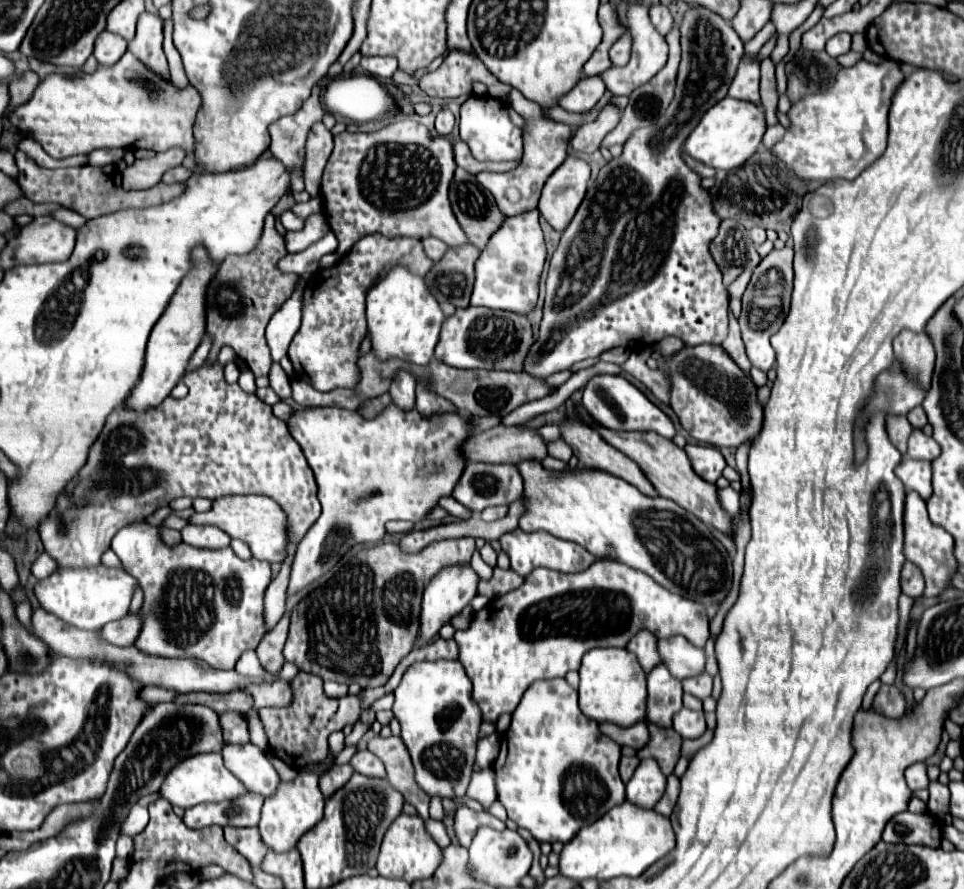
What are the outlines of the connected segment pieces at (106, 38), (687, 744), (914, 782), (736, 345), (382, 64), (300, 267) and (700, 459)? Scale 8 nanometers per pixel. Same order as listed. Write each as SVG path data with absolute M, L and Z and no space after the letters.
M104 29L98 39L96 39L96 47L94 47L94 55L98 59L98 63L102 65L114 65L124 53L126 53L126 39L122 39L120 35Z
M708 729L702 737L698 737L698 739L694 739L694 741L684 741L684 743L682 743L682 745L684 745L684 747L682 747L682 755L690 755L690 757L692 757L700 747L704 747L706 743L710 743L710 739L712 739L712 731Z
M914 763L910 765L906 771L904 771L904 777L906 777L906 783L912 791L918 791L918 789L928 789L928 775L926 775L926 763Z
M730 315L730 331L728 331L728 337L724 339L722 343L724 351L730 355L730 359L744 371L750 375L750 361L746 359L746 351L744 351L744 343L742 343L742 337L740 337L740 327L738 327L738 321L734 315Z
M362 57L360 67L368 75L372 75L372 77L376 77L380 81L386 81L386 79L390 79L394 75L394 71L398 69L398 63L396 63L394 57Z
M330 231L328 235L324 235L320 241L316 241L314 245L310 245L308 249L296 253L296 255L286 255L278 261L278 269L284 273L296 273L296 275L304 275L304 273L312 273L316 271L320 265L320 259L326 253L334 253L338 247L336 235Z
M686 445L684 447L694 471L698 471L698 475L702 479L706 479L708 483L716 483L716 479L722 475L726 461L722 457L722 453L716 447L710 445Z

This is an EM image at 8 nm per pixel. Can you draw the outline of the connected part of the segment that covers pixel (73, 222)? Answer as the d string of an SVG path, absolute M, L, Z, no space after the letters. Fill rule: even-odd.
M56 209L54 213L50 213L56 221L64 223L64 225L70 225L70 227L80 227L82 221L86 221L82 215L78 215L76 211L70 211L70 209Z

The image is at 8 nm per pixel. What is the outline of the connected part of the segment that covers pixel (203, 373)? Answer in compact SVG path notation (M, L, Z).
M204 361L202 367L198 367L198 369L194 369L194 371L188 371L188 373L184 375L182 381L184 381L186 387L190 389L188 395L186 395L184 399L166 397L160 405L150 407L148 411L134 411L134 409L122 407L122 409L116 409L116 411L106 419L106 425L104 425L102 433L98 435L96 443L94 443L92 449L90 449L90 455L88 455L86 465L80 469L78 477L72 479L72 481L68 483L66 491L58 497L58 503L56 503L54 511L42 521L42 525L40 525L40 529L38 529L46 553L52 555L52 557L58 561L60 567L94 567L94 565L100 563L102 553L110 547L110 541L112 541L112 537L118 533L118 529L122 529L122 527L126 527L126 525L130 525L130 523L136 523L136 521L144 521L150 513L154 513L158 507L168 505L172 499L178 499L178 497L206 497L206 499L214 501L214 499L218 499L218 497L222 497L222 495L248 495L248 493L256 493L256 495L266 495L266 497L274 499L274 501L282 507L282 511L286 513L286 519L288 519L288 535L292 535L292 537L288 537L288 543L290 543L290 545L288 545L288 549L286 549L286 557L284 557L284 561L282 561L282 569L280 569L278 577L270 583L270 587L268 587L266 591L274 591L274 593L276 593L276 589L288 589L290 567L292 567L292 559L294 559L296 547L298 547L298 543L304 539L306 531L308 531L308 529L316 523L316 519L320 517L320 501L318 501L318 497L316 497L316 481L314 481L314 475L312 475L312 471L310 471L310 465L306 463L306 457L304 457L300 445L298 445L298 443L294 441L294 437L290 435L288 425L286 425L284 421L280 421L280 419L272 413L272 407L270 407L270 405L266 405L264 401L260 401L256 395L244 393L238 385L226 383L226 379L224 379L224 367L222 367L218 361L214 361L214 363Z

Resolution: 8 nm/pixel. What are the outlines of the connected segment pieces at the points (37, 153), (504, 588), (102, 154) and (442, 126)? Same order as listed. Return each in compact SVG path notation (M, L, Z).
M20 139L16 143L16 149L26 151L26 155L36 161L40 167L46 169L60 169L60 167L78 167L78 165L86 165L86 155L80 157L68 157L68 159L52 159L36 141L32 139Z
M496 566L490 581L484 581L478 585L478 593L486 595L488 599L496 599L520 587L520 583L522 583L522 577L518 573L514 573L512 569L500 569Z
M98 149L88 155L88 163L96 167L104 167L110 163L118 163L122 159L122 149Z
M442 109L438 115L436 115L436 131L438 135L450 135L454 129L454 115L448 111L448 109Z

